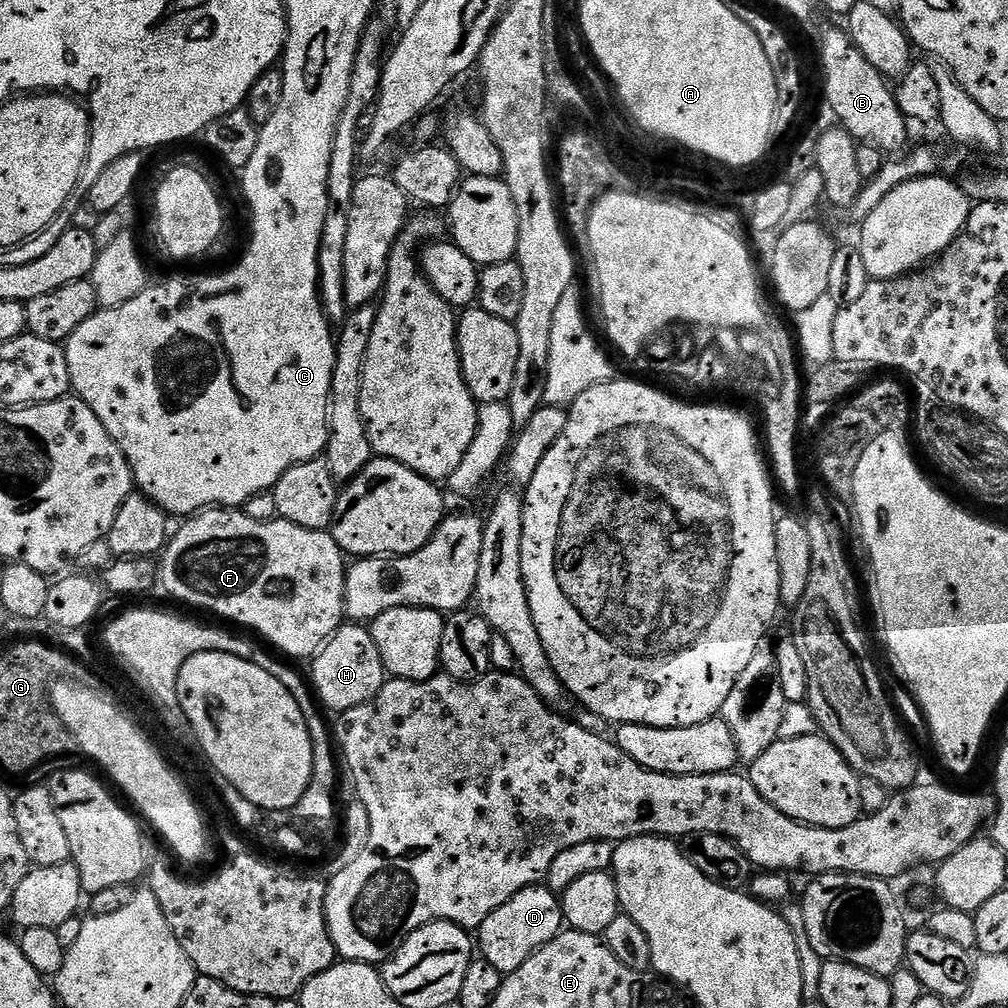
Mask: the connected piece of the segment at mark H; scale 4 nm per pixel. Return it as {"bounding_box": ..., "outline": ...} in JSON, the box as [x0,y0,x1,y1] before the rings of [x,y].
{"bounding_box":[311,622,386,714],"outline":[[[348,622],[339,628],[316,653],[311,664],[311,687],[319,703],[325,709],[328,707],[333,714],[362,706],[362,702],[370,702],[378,694],[378,690],[382,690],[386,679],[382,654],[378,654],[378,646],[374,646],[371,631],[360,622]]]}

